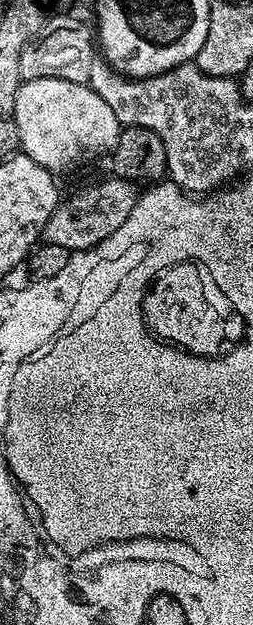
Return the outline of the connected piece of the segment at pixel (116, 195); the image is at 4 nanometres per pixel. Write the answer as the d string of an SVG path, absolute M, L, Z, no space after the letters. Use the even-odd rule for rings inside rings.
M113 175L111 179L82 189L65 204L64 201L57 203L44 227L43 243L62 246L69 253L84 252L87 248L93 248L98 240L104 240L110 233L118 232L122 225L127 224L130 210L136 207L137 185L118 175Z

